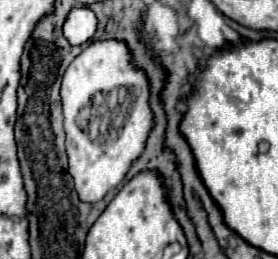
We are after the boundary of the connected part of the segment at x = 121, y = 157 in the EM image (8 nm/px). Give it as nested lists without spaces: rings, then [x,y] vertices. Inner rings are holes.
[[[94,41],[66,69],[61,97],[65,146],[70,159],[68,171],[76,183],[80,201],[98,203],[104,199],[110,189],[122,183],[132,161],[142,153],[152,129],[148,95],[148,81],[144,73],[130,63],[130,53],[124,41]],[[114,93],[120,97],[120,103],[112,103]],[[112,123],[116,123],[116,127],[112,127]]]

